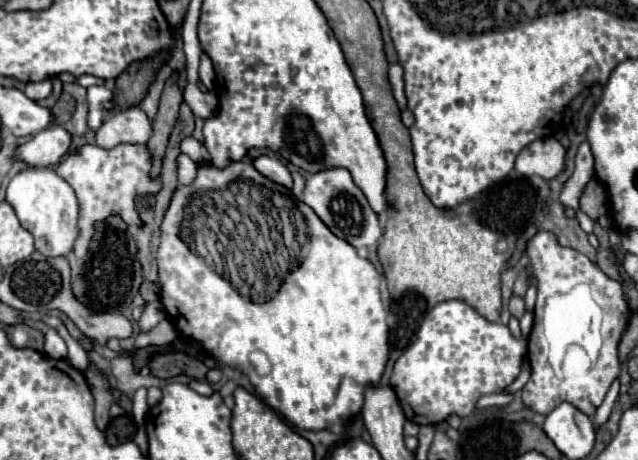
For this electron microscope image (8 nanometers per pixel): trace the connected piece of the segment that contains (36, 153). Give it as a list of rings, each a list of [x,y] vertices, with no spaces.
[[[63,126],[45,128],[35,134],[29,142],[21,144],[17,158],[29,162],[31,166],[51,166],[69,150],[71,134]]]

